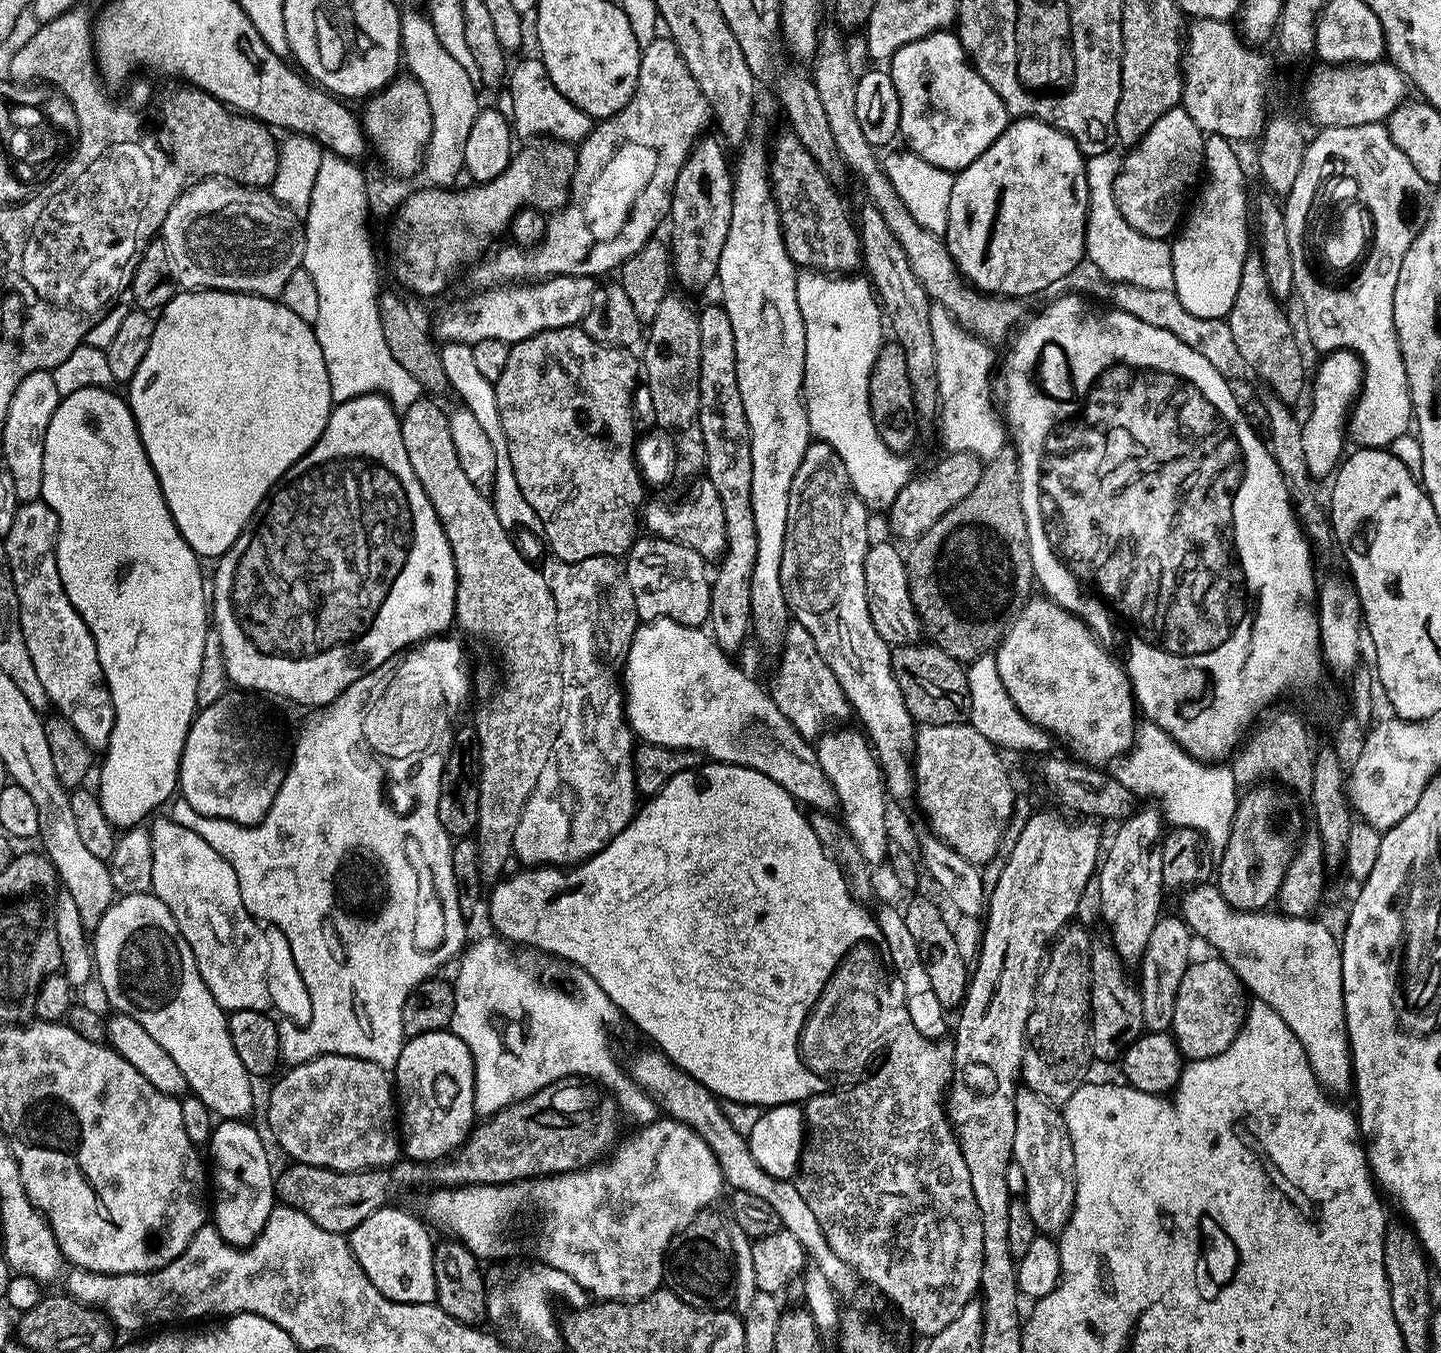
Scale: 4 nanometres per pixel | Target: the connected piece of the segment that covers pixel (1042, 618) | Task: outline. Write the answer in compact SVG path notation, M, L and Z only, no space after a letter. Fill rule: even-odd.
M1047 598L1036 599L1029 599L994 649L998 677L1018 711L1030 722L1051 733L1057 741L1065 740L1072 747L1071 755L1075 759L1089 766L1111 765L1134 743L1138 723L1138 705L1124 665L1108 653L1111 651L1074 613L1067 612Z

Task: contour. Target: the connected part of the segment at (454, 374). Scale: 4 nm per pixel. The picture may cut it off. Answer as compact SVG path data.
M445 343L440 348L440 357L442 358L442 370L446 370L449 389L453 393L456 391L464 399L461 400L463 407L468 408L470 414L474 414L474 418L478 418L478 423L482 425L486 438L490 438L490 442L494 446L496 473L494 474L494 482L492 483L492 491L490 493L493 505L500 510L504 510L507 504L523 505L524 495L518 490L518 478L514 478L514 470L510 466L506 434L502 430L502 418L498 414L498 398L496 397L495 383L487 380L478 371L474 362L474 350L470 344Z

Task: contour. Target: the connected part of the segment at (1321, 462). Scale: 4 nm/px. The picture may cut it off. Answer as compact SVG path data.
M1337 350L1329 352L1323 357L1324 360L1316 368L1316 377L1311 377L1310 392L1312 388L1312 409L1308 412L1308 417L1302 420L1302 450L1306 452L1306 462L1308 463L1308 473L1313 478L1320 476L1331 477L1334 469L1342 459L1345 451L1344 440L1346 441L1346 419L1361 387L1364 368L1355 352L1347 350Z

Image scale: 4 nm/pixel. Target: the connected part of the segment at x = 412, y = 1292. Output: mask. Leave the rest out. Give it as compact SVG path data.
M392 1207L376 1208L366 1222L358 1222L355 1230L347 1233L350 1250L366 1278L386 1298L403 1304L434 1304L434 1239L428 1233L429 1225L419 1215Z

